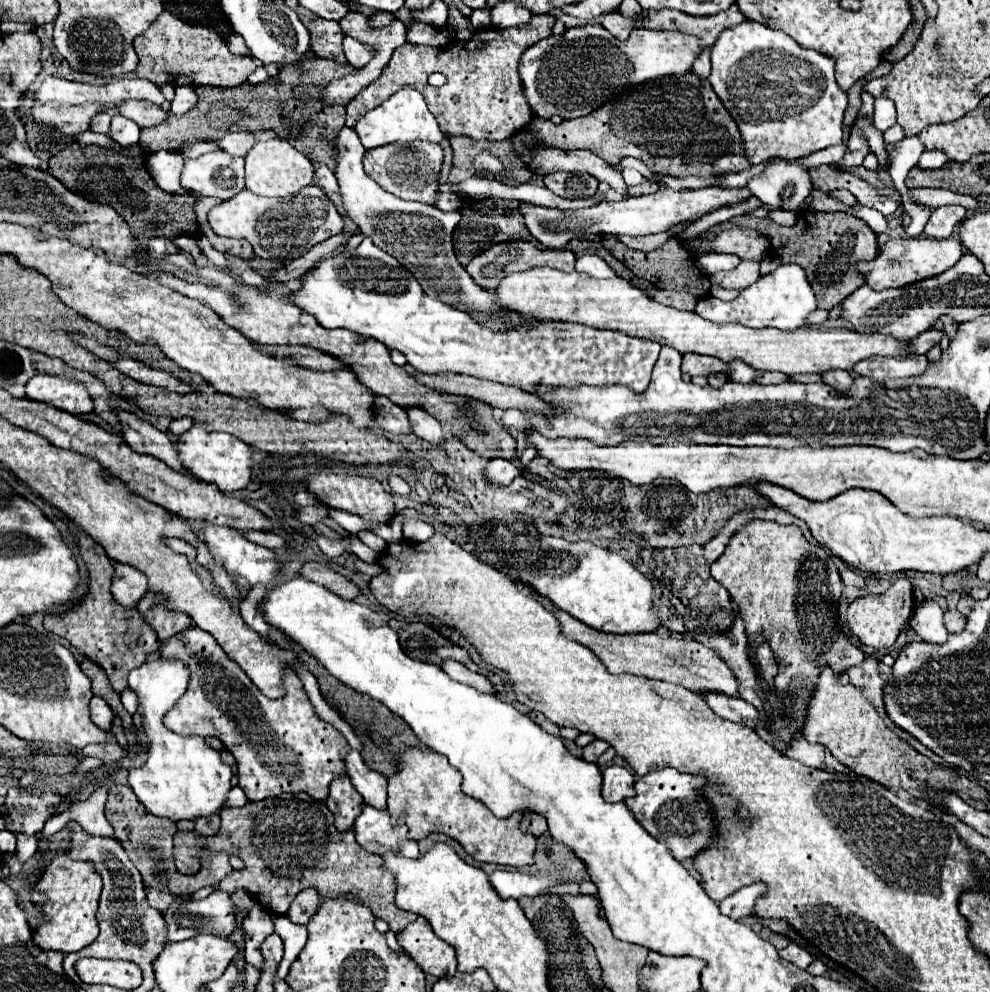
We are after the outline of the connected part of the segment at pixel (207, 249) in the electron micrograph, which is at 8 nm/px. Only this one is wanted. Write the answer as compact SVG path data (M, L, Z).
M199 236L197 244L199 244L199 248L203 250L203 254L209 258L209 262L211 262L215 268L221 268L221 270L227 268L227 258L225 258L225 254L223 254L223 252L217 252L215 248L211 248L211 244L207 242L205 236Z

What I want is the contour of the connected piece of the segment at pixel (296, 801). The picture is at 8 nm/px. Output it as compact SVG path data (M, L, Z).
M305 792L281 794L277 798L247 802L241 808L223 808L221 816L221 828L215 836L205 838L185 830L173 836L173 860L181 874L195 874L199 870L197 850L207 846L239 856L245 864L241 870L227 876L221 888L229 894L239 888L249 890L255 900L273 914L285 914L303 888L315 888L323 898L335 898L341 892L357 896L363 904L373 906L377 918L385 920L395 934L417 918L417 914L399 910L393 904L393 876L381 868L377 854L359 846L355 830L339 832L335 828L333 812L325 802L313 800Z

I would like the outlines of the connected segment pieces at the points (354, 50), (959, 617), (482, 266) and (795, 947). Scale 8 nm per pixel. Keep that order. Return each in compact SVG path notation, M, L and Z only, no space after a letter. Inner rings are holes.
M345 36L343 38L343 50L345 50L345 56L347 56L347 62L355 68L359 68L361 64L367 64L369 62L369 56L373 56L371 48L367 46L361 46L355 38L351 36Z
M949 610L945 612L945 628L951 632L951 634L957 634L957 632L963 632L965 630L965 624L967 624L967 616L957 612L957 610Z
M524 240L500 242L494 244L493 248L489 248L487 252L475 256L467 264L466 270L477 285L489 290L489 288L495 288L499 284L499 280L507 276L509 272L519 272L519 270L533 268L533 266L549 266L549 268L557 268L557 270L563 270L563 272L573 272L575 254L571 250L539 250L535 244Z
M791 942L787 948L779 950L779 956L793 962L793 964L797 964L799 968L807 968L813 962L813 956L803 946L799 946L797 942Z

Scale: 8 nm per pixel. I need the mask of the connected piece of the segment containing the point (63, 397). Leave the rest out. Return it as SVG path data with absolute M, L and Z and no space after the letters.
M35 374L25 386L27 398L51 404L65 412L89 414L93 412L93 402L87 386L77 380L69 380L53 374Z

